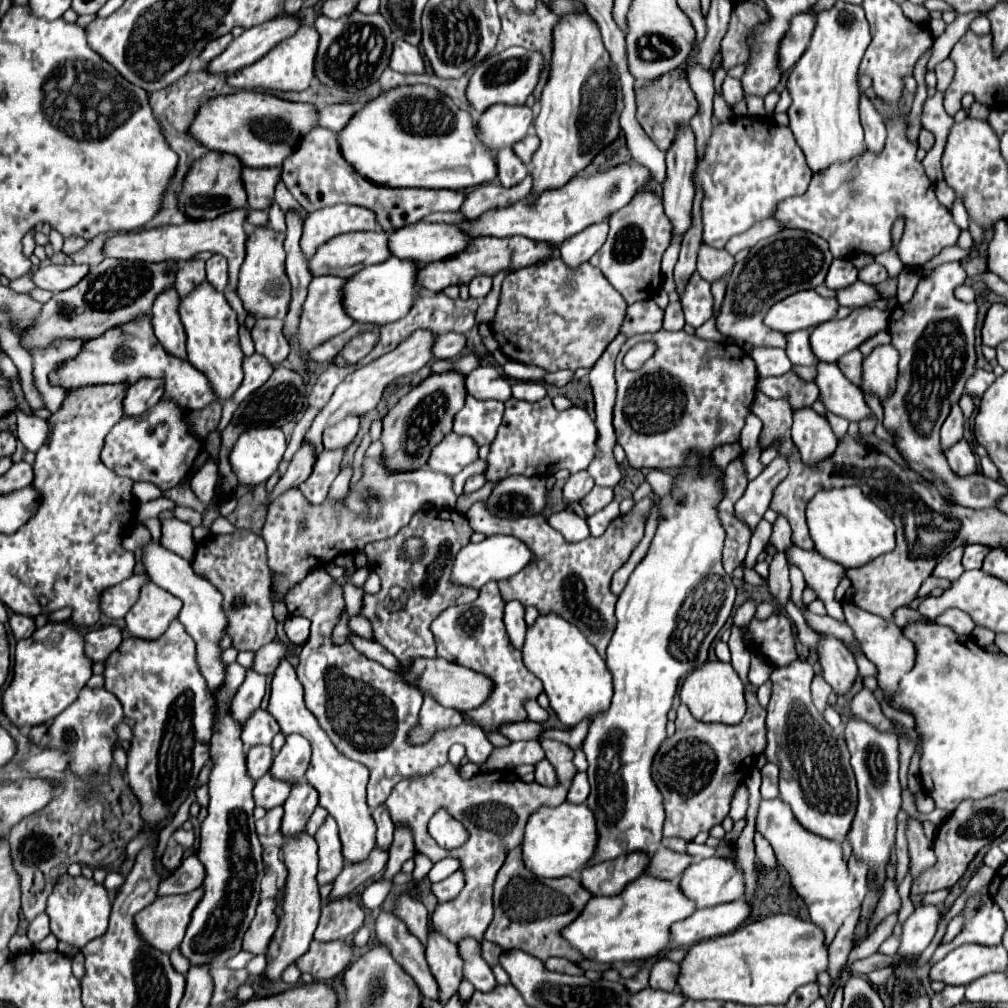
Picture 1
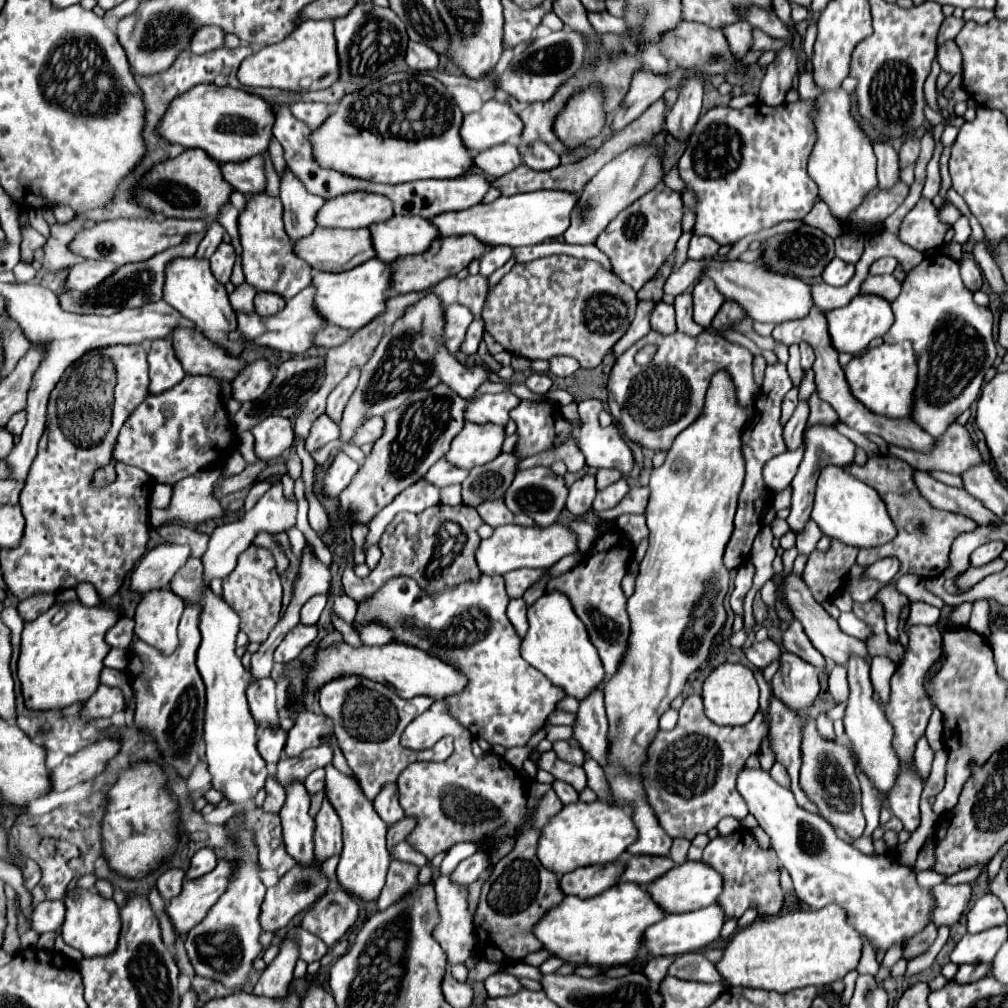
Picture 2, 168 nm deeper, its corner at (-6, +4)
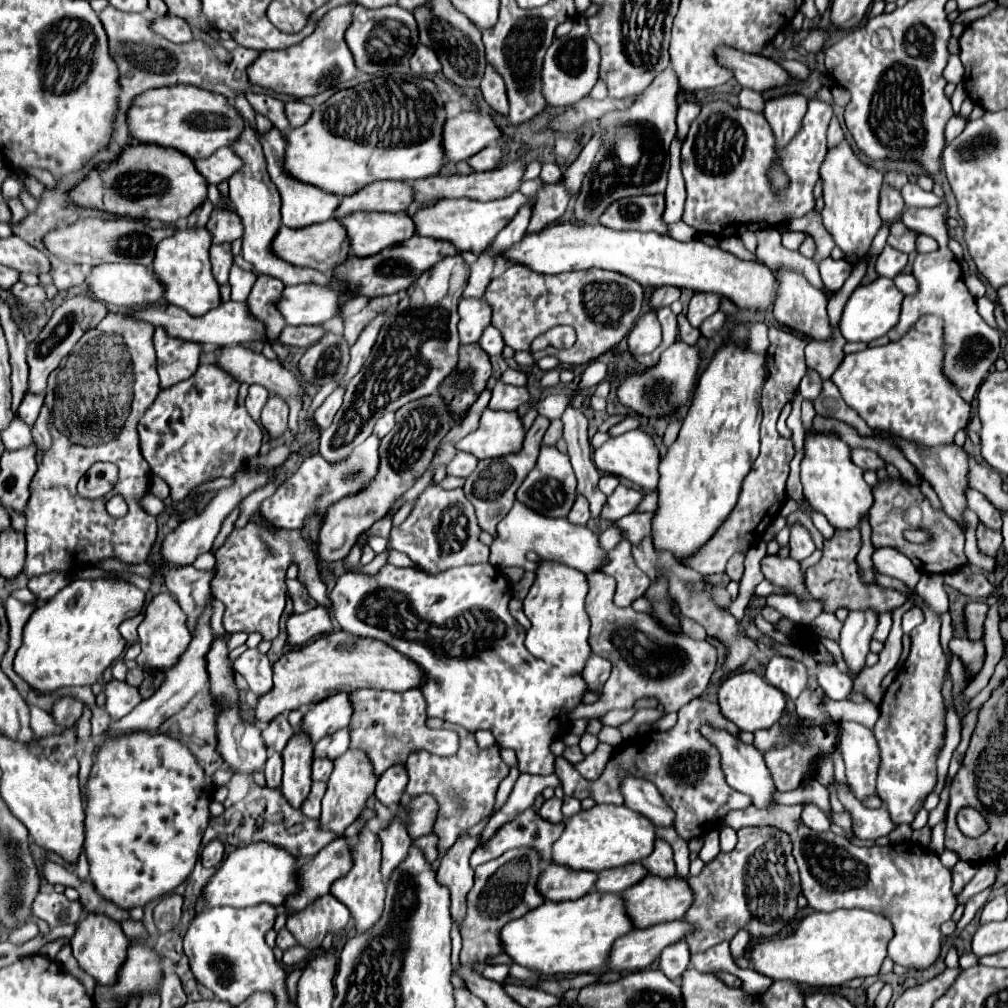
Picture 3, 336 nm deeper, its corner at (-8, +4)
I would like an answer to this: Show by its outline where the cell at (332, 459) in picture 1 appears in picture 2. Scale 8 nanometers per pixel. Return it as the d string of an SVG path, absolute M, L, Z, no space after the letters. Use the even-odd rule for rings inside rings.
M370 418L358 428L358 432L350 440L350 444L362 446L366 442L376 442L382 436L382 432L384 432L384 418Z

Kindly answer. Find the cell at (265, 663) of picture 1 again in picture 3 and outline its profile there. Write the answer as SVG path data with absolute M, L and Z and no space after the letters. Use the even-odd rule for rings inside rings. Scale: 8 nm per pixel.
M316 606L304 614L292 614L286 622L286 642L290 646L304 646L312 638L332 632L332 620L328 616L328 610L322 606Z

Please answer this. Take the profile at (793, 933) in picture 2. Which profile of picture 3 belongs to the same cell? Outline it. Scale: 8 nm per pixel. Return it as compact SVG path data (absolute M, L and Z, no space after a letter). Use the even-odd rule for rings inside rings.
M846 908L808 914L786 938L766 938L750 944L750 964L770 980L792 980L810 986L842 986L852 978L876 976L886 958L892 924L870 910Z

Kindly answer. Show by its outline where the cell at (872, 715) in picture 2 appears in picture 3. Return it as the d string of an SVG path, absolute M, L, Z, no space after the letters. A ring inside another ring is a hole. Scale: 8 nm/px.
M872 610L850 612L844 620L838 644L852 680L856 680L866 666L866 656L870 652L868 644L872 640L872 632L876 630L876 622L878 616Z

